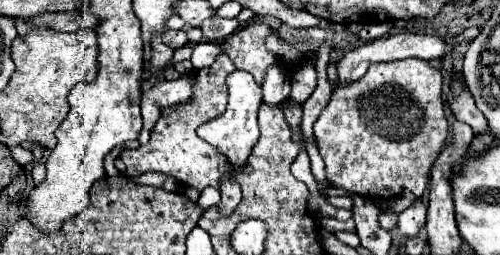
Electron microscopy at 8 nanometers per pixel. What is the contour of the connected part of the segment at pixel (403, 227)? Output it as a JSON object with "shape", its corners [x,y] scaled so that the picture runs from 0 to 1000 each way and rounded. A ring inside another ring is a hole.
{"shape":[[[836,776],[824,808],[816,808],[800,847],[796,847],[796,902],[808,925],[832,925],[840,894],[852,871],[852,792]]]}

